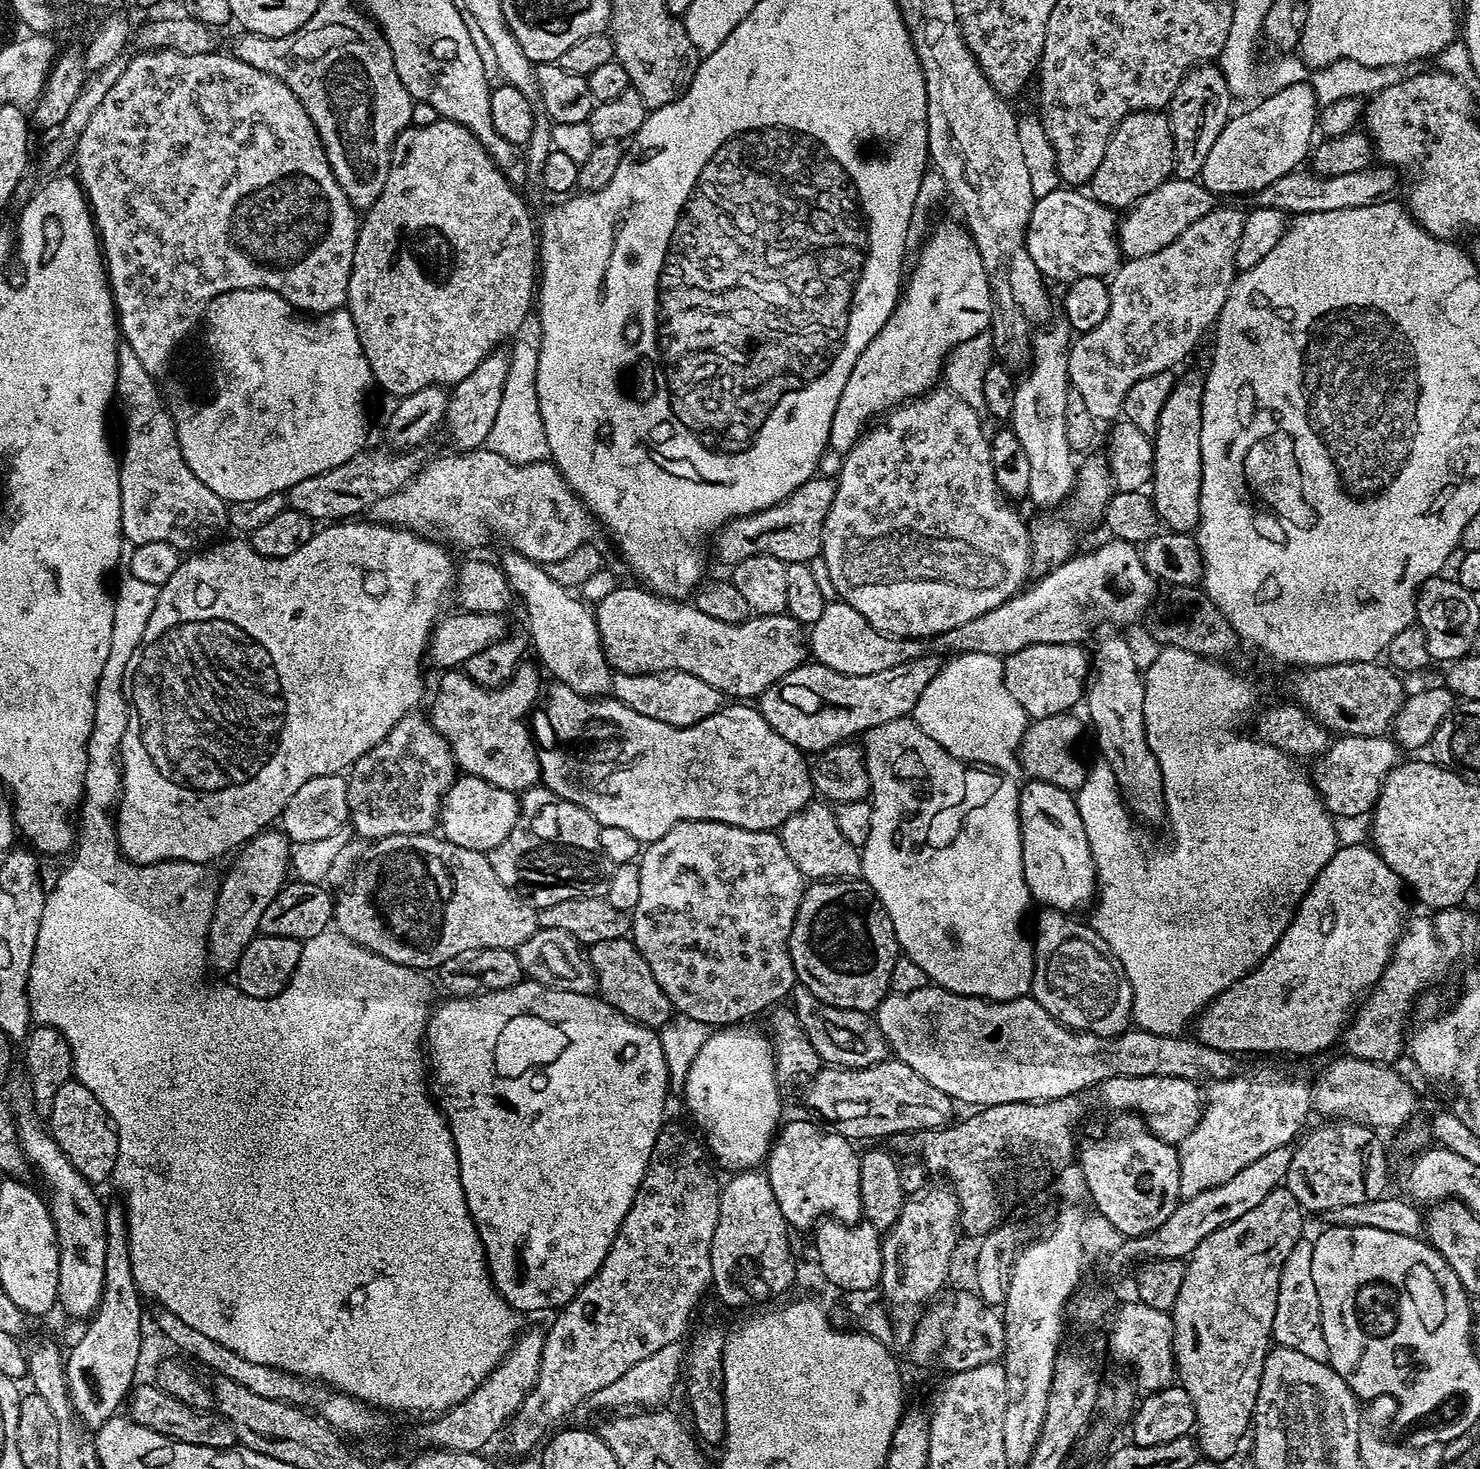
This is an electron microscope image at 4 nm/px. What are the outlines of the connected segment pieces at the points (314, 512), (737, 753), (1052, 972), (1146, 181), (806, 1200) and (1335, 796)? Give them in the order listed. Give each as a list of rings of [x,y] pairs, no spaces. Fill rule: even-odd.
[[[361,450],[354,458],[342,462],[342,466],[334,466],[317,476],[302,478],[294,487],[289,488],[286,495],[288,497],[288,507],[293,508],[298,514],[306,514],[314,522],[344,522],[349,518],[356,518],[359,512],[367,513],[374,502],[394,494],[402,485],[409,484],[415,480],[416,473],[422,467],[422,461],[416,457],[417,453],[412,450],[404,450],[392,456],[383,456],[380,452],[368,452]]]
[[[549,683],[542,699],[531,709],[530,712],[530,731],[533,740],[536,741],[536,755],[540,762],[540,780],[543,787],[550,789],[554,794],[558,794],[563,800],[569,800],[575,804],[580,804],[596,820],[601,828],[606,826],[619,826],[629,834],[634,834],[641,845],[653,844],[666,830],[670,830],[680,820],[713,820],[722,822],[730,826],[738,826],[742,830],[758,830],[759,832],[771,832],[779,830],[798,810],[802,810],[806,805],[813,803],[814,789],[812,787],[812,773],[809,761],[805,753],[799,748],[795,748],[778,730],[766,722],[766,718],[760,713],[759,707],[753,706],[748,702],[732,702],[729,706],[720,707],[710,718],[702,718],[694,726],[685,728],[675,728],[666,722],[658,722],[658,718],[646,718],[646,714],[638,714],[638,710],[630,710],[622,702],[615,698],[589,698],[570,690],[570,686]]]
[[[1041,909],[1032,929],[1034,978],[1031,996],[1060,1024],[1099,1036],[1116,1036],[1131,1023],[1133,990],[1124,965],[1095,928],[1052,909]]]
[[[1160,110],[1131,112],[1112,132],[1106,154],[1102,154],[1102,166],[1092,175],[1090,195],[1102,206],[1127,210],[1150,190],[1162,186],[1173,175],[1173,166],[1174,138],[1167,115]]]
[[[808,1120],[781,1123],[768,1151],[766,1175],[770,1190],[778,1198],[778,1210],[782,1210],[784,1221],[793,1229],[811,1229],[825,1218],[855,1224],[862,1216],[857,1149],[852,1149],[853,1141],[821,1127]]]
[[[1341,735],[1333,739],[1327,750],[1315,757],[1313,768],[1310,768],[1310,779],[1316,786],[1316,792],[1324,801],[1325,808],[1333,817],[1340,816],[1364,816],[1367,817],[1376,807],[1376,799],[1380,797],[1380,788],[1384,785],[1385,778],[1392,772],[1397,764],[1401,763],[1402,752],[1395,739],[1387,735],[1374,737],[1356,737]]]

